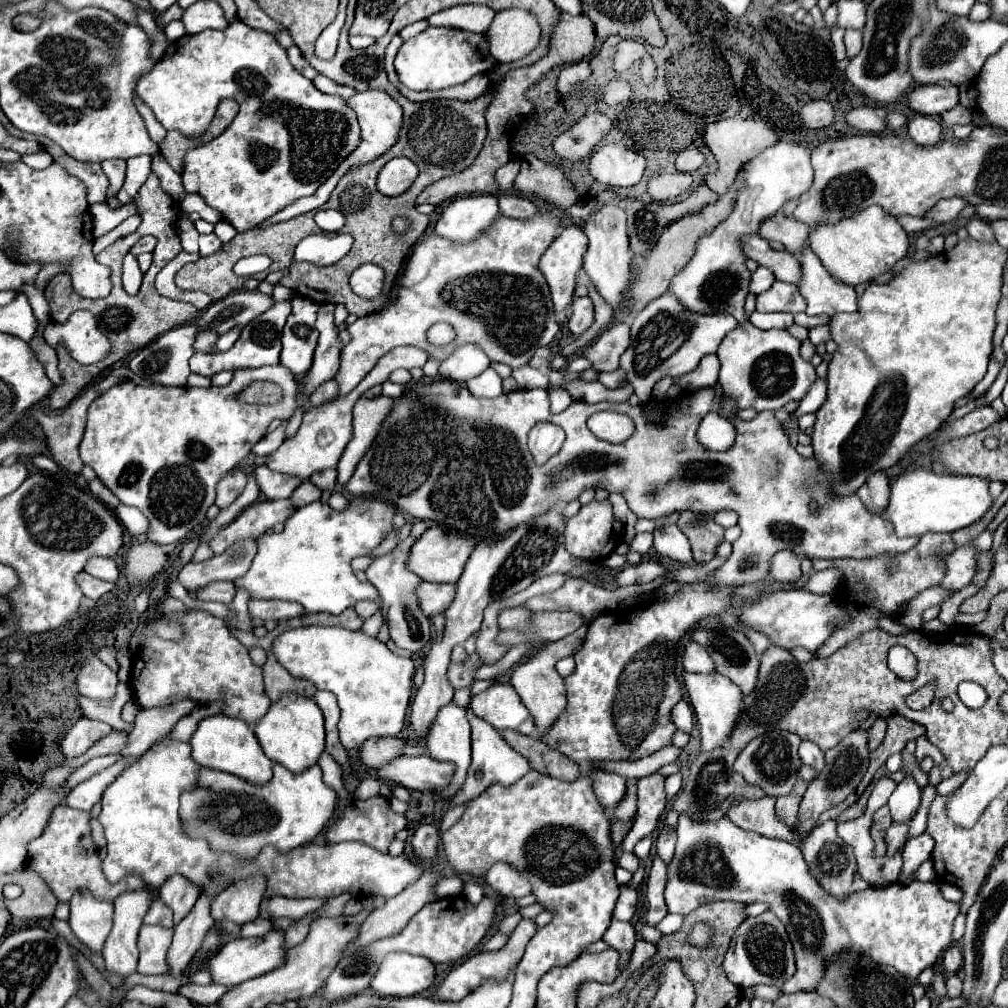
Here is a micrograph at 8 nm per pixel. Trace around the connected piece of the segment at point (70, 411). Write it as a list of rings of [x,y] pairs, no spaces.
[[[99,385],[87,387],[79,393],[69,407],[61,415],[43,417],[39,423],[45,433],[47,451],[51,459],[69,473],[79,473],[83,469],[83,461],[79,457],[79,441],[83,437],[85,421],[87,421],[87,407],[99,395]]]

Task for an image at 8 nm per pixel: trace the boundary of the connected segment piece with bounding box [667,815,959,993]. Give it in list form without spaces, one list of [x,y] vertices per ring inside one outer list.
[[[679,817],[679,827],[677,827],[677,847],[675,847],[675,857],[673,861],[669,863],[669,881],[667,881],[667,889],[669,889],[669,901],[667,901],[667,907],[669,907],[669,913],[679,913],[679,915],[687,915],[691,913],[693,909],[697,909],[699,905],[703,903],[711,903],[711,901],[737,901],[737,903],[765,903],[769,907],[769,911],[773,911],[787,927],[787,935],[791,939],[791,945],[793,945],[793,953],[795,953],[795,965],[797,965],[797,971],[795,975],[783,983],[781,987],[781,993],[799,993],[799,991],[817,991],[817,985],[819,981],[823,979],[825,975],[825,963],[831,961],[837,953],[841,951],[863,951],[867,953],[867,957],[871,957],[875,963],[881,963],[881,965],[889,965],[889,967],[895,967],[903,977],[907,979],[917,979],[917,975],[925,969],[925,967],[933,967],[935,961],[939,959],[941,951],[949,949],[953,945],[953,937],[951,937],[951,931],[953,931],[953,921],[955,917],[959,915],[959,903],[953,903],[953,901],[947,901],[941,891],[935,887],[935,883],[921,883],[921,881],[915,881],[915,883],[909,883],[909,885],[901,885],[901,883],[893,883],[893,885],[887,885],[887,887],[869,887],[865,891],[859,891],[859,893],[853,893],[853,895],[847,895],[845,899],[837,899],[833,897],[831,893],[827,893],[819,881],[815,881],[815,877],[811,877],[809,869],[807,869],[807,863],[801,855],[801,849],[783,841],[783,839],[769,839],[769,837],[763,837],[763,835],[757,835],[757,833],[751,833],[751,831],[743,831],[739,829],[737,825],[733,825],[727,817],[723,821],[717,821],[717,823],[695,823],[691,821],[689,817]]]

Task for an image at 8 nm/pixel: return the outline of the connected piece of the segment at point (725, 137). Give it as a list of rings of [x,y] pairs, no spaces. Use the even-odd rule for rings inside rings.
[[[739,117],[721,119],[721,121],[715,121],[715,125],[709,123],[705,127],[703,141],[717,159],[717,171],[705,175],[705,183],[711,191],[715,191],[719,195],[729,189],[737,171],[747,161],[753,159],[753,151],[751,151],[753,143],[757,143],[761,147],[761,143],[757,139],[753,139],[749,143],[749,147],[745,147],[745,129],[747,129],[747,137],[749,137],[749,123],[739,123]],[[729,127],[739,129],[735,133],[735,139],[733,139],[733,135],[729,135]]]

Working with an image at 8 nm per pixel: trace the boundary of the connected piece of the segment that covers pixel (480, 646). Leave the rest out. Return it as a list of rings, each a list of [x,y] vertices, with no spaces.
[[[485,611],[485,619],[479,629],[479,637],[477,637],[477,653],[485,659],[485,663],[497,661],[507,651],[507,647],[501,647],[495,643],[495,635],[499,633],[497,613],[499,611]]]

